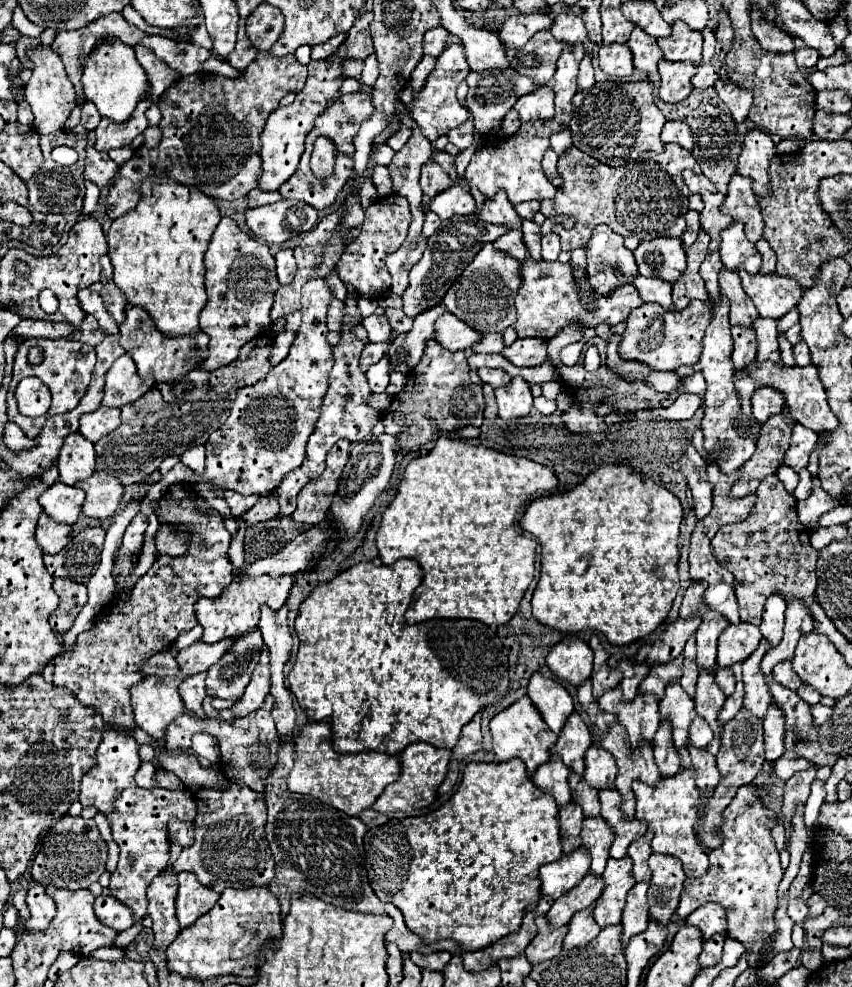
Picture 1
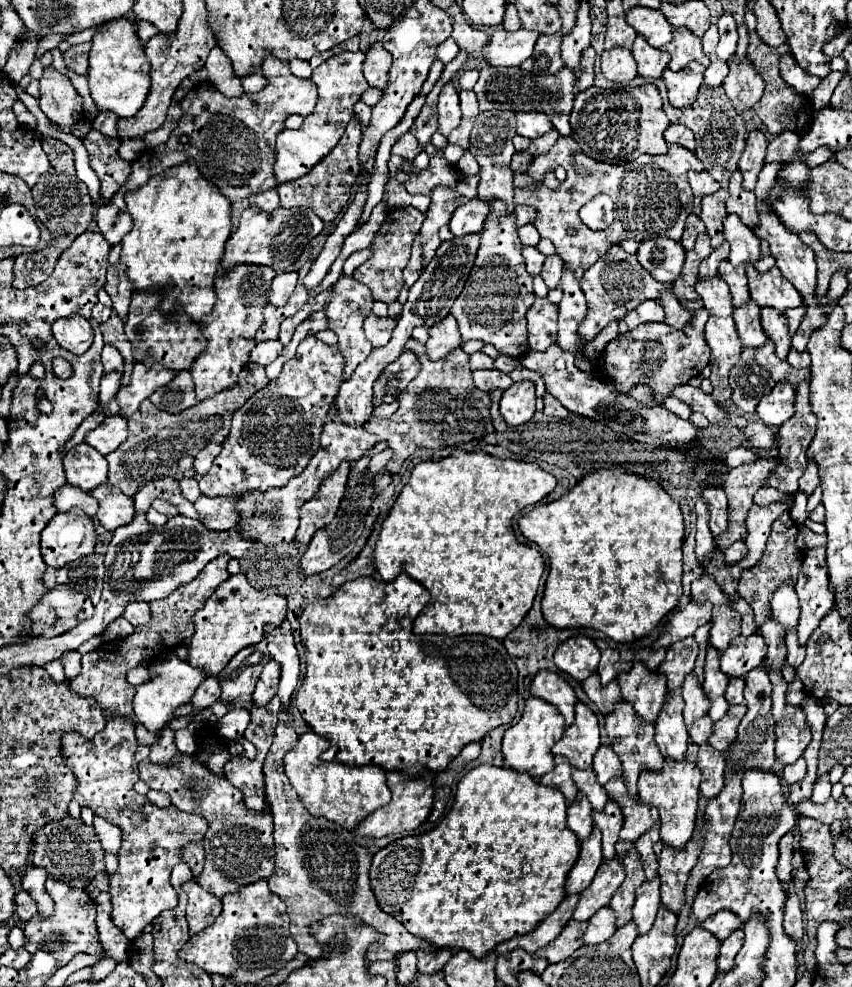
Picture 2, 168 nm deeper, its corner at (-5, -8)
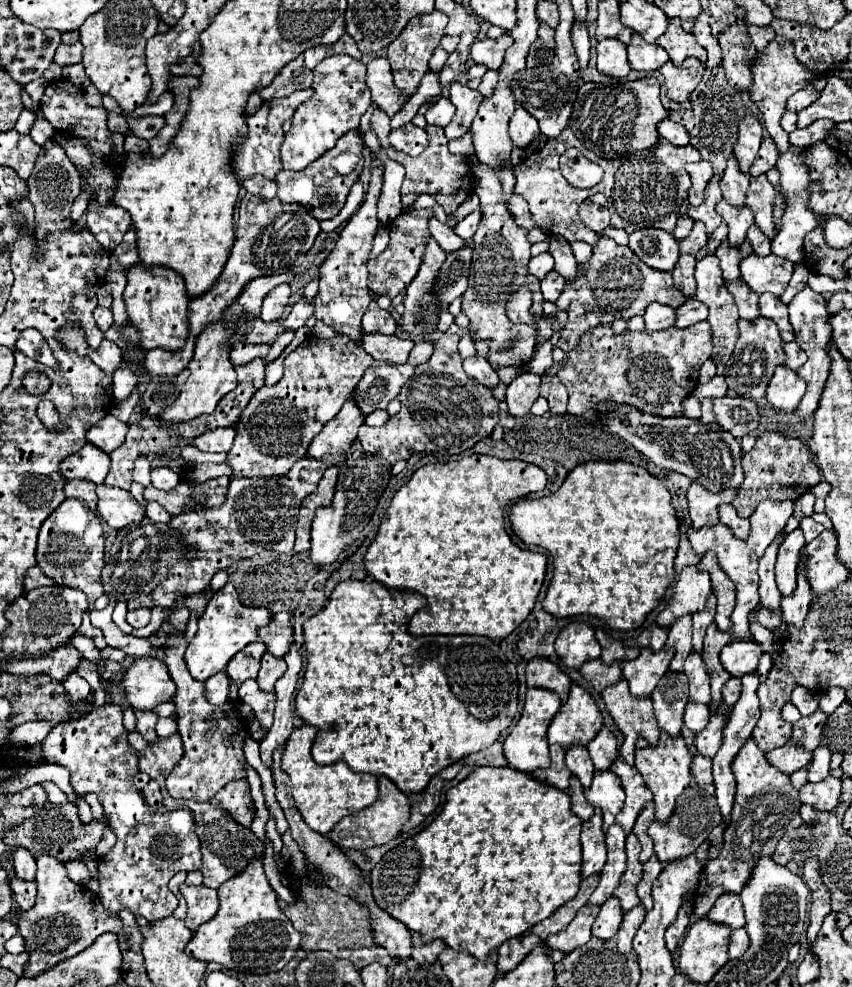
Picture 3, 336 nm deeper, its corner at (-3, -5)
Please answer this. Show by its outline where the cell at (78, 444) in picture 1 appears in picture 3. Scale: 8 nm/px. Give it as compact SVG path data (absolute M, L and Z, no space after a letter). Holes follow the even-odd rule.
M87 443L81 451L65 457L61 461L61 473L65 479L87 479L93 483L103 483L109 473L109 455Z

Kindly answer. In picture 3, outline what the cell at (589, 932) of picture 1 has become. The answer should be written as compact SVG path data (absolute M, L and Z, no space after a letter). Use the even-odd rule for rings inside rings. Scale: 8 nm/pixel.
M611 897L601 905L601 911L593 923L593 935L599 939L613 937L621 925L621 921L623 921L621 903L617 901L617 897Z

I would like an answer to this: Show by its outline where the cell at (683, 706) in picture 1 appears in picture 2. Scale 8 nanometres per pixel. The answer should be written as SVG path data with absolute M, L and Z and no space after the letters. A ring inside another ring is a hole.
M689 674L683 682L683 700L685 700L685 710L683 710L685 726L691 728L693 720L705 716L709 710L709 698L705 696L703 688L699 688L697 678L693 674Z

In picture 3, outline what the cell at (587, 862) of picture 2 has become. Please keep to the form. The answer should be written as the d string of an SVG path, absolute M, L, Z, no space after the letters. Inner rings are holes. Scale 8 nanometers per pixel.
M595 809L593 817L583 823L581 831L581 847L583 847L583 877L599 873L607 861L605 833L601 829L603 817L601 809Z

